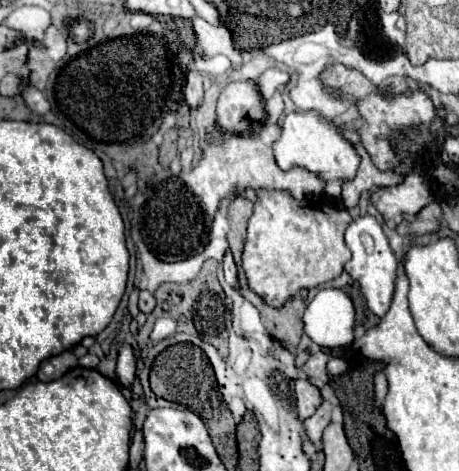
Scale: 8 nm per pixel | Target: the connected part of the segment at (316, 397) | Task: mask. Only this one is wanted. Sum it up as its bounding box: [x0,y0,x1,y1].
[294,378,322,420]

